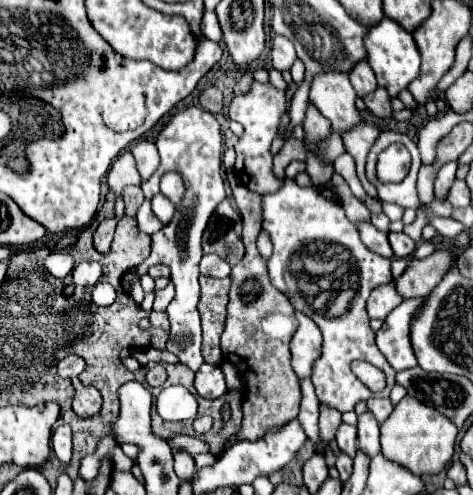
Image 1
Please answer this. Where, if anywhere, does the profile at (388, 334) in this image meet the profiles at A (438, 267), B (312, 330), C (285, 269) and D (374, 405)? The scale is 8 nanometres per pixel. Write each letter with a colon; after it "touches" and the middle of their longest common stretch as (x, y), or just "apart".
A: touches (412, 297)
B: apart
C: touches (383, 354)
D: apart

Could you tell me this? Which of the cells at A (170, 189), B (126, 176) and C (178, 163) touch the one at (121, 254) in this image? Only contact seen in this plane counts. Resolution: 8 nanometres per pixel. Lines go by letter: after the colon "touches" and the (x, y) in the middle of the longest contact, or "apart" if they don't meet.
A: apart
B: touches (130, 184)
C: touches (149, 254)

